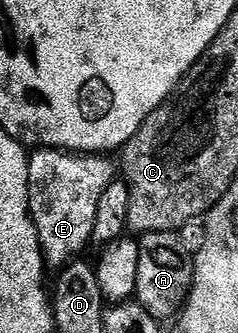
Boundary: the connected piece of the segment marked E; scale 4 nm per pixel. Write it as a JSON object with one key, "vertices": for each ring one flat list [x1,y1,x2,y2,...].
{"vertices":[[42,148,33,151,28,157,28,201,34,230,40,243,40,253,44,255,45,265,49,269,59,270,71,264,74,258,85,255,84,251,92,244,94,217,98,214,98,201,102,190,117,179,118,168,104,154,77,154,58,148]]}

